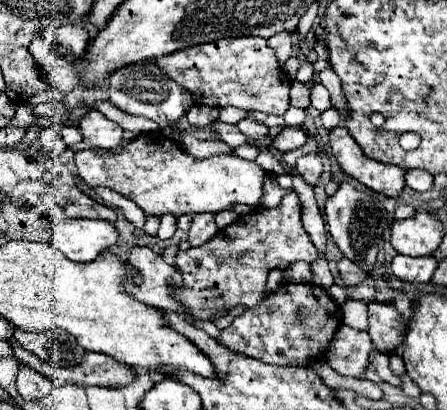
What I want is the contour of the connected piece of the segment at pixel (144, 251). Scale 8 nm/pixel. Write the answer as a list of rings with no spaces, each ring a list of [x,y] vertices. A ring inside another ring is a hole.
[[[135,246],[135,248],[131,248],[131,252],[129,252],[129,256],[127,256],[125,262],[131,264],[141,274],[141,278],[143,278],[141,284],[139,284],[139,290],[129,290],[129,294],[133,294],[135,300],[145,302],[149,306],[157,306],[159,304],[165,310],[175,310],[189,324],[205,330],[211,338],[217,340],[219,328],[215,324],[201,322],[201,320],[195,320],[193,322],[185,314],[185,310],[179,306],[179,302],[173,300],[173,296],[167,296],[167,292],[169,292],[169,286],[167,284],[179,284],[179,282],[182,282],[182,278],[173,266],[169,266],[169,264],[163,262],[163,258],[159,254],[155,254],[147,246]]]

